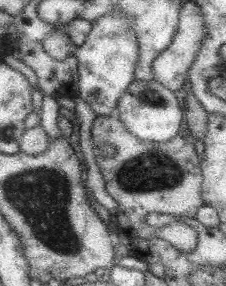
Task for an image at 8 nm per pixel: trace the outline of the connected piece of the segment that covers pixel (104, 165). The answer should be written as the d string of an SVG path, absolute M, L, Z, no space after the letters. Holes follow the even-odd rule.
M114 114L96 115L91 123L90 134L104 189L117 203L117 212L113 219L115 228L127 235L132 242L153 237L164 240L182 253L195 250L197 242L195 229L175 219L179 216L194 218L197 208L204 204L201 199L201 157L195 139L181 129L175 137L166 142L141 140L131 132L127 132L127 128ZM101 139L114 148L111 157L100 158ZM146 213L166 214L172 220L163 227L150 227L144 221Z

